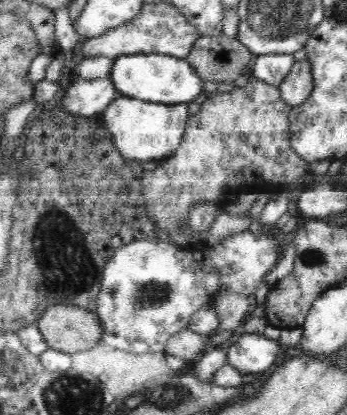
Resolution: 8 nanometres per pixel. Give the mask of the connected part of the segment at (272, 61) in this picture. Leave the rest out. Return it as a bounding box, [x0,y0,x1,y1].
[250,55,296,86]

